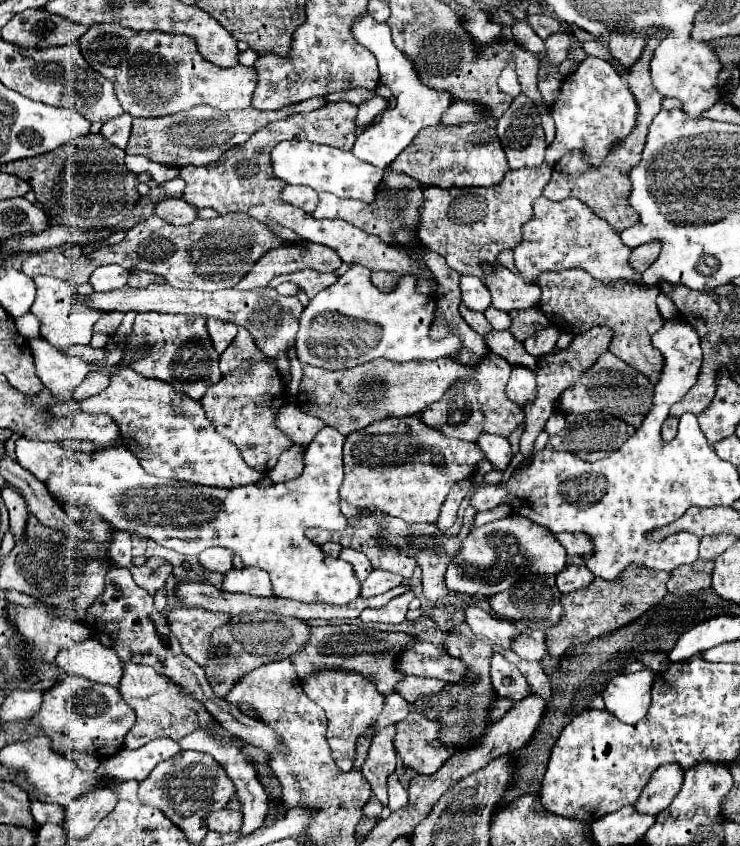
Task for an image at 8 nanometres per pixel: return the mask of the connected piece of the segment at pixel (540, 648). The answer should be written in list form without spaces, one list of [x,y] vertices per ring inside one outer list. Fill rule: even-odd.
[[[525,630],[511,640],[511,650],[525,660],[541,660],[545,650],[545,632],[543,630]]]

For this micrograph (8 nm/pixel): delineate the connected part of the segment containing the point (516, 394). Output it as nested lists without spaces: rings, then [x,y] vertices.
[[[513,366],[511,378],[507,384],[507,398],[525,406],[535,398],[535,372],[527,366]]]

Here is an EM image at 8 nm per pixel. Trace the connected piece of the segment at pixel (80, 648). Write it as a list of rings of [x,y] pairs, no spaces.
[[[85,638],[63,646],[57,654],[57,664],[67,674],[77,674],[91,682],[109,686],[117,686],[123,674],[123,666],[115,650],[97,638]]]

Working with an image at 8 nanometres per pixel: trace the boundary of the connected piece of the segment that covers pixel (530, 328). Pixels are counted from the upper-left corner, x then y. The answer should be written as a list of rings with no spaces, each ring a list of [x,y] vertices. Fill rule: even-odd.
[[[537,308],[511,310],[509,316],[511,316],[511,320],[513,320],[509,330],[513,332],[513,336],[515,336],[519,342],[523,342],[525,338],[529,338],[529,336],[537,330],[537,326],[547,324],[547,318],[545,318]]]

